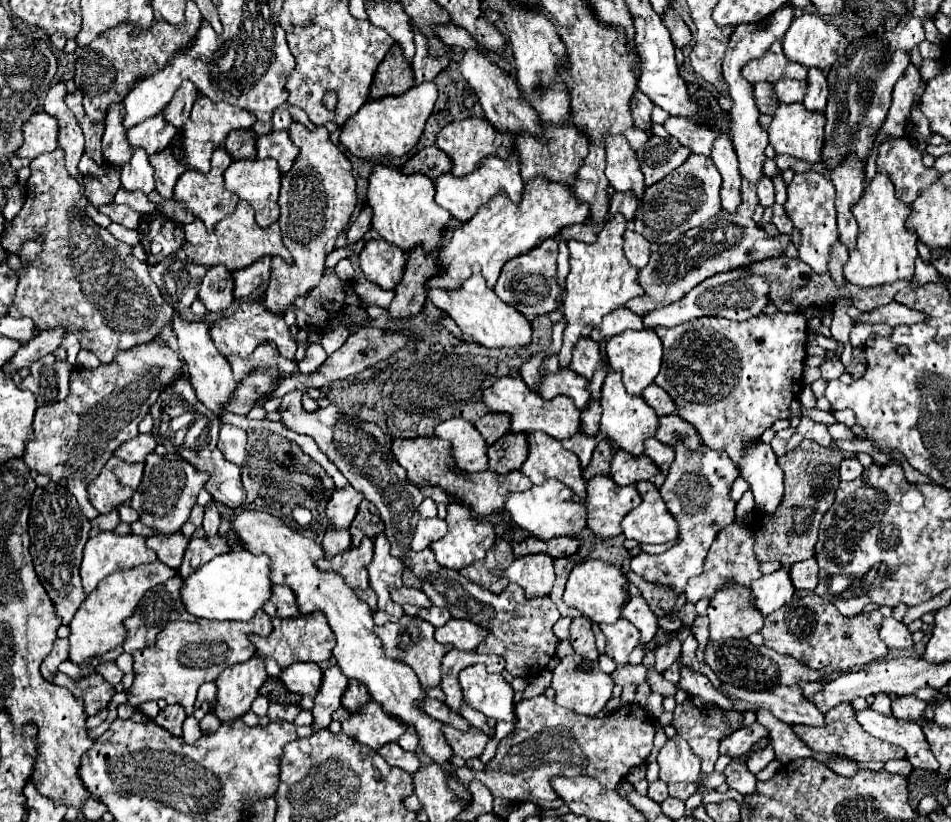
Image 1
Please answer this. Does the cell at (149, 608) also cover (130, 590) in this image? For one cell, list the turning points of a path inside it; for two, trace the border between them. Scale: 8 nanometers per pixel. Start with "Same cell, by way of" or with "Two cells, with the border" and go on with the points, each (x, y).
Two cells, with the border (111, 650), (119, 647), (127, 639), (128, 630), (124, 621), (138, 610), (139, 604), (147, 595), (147, 592), (177, 575)

